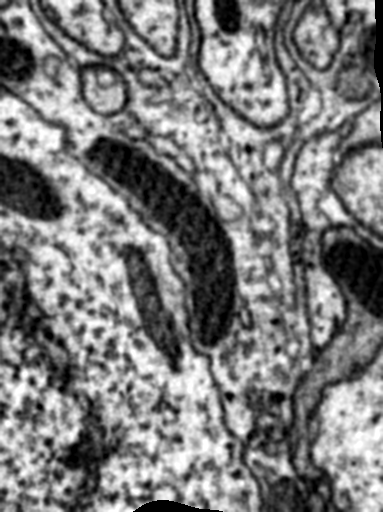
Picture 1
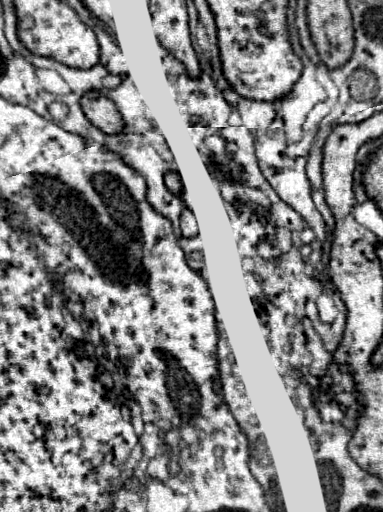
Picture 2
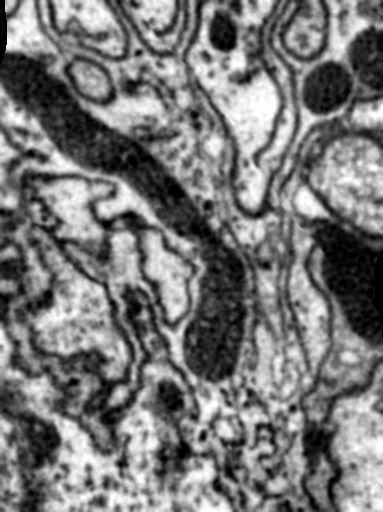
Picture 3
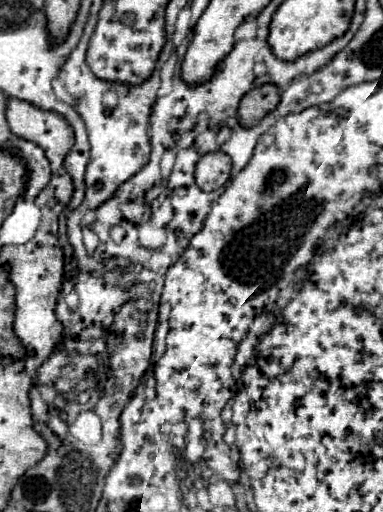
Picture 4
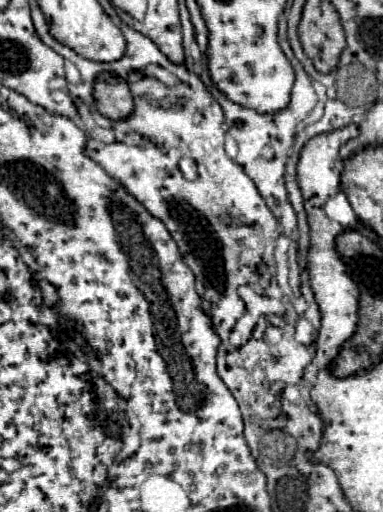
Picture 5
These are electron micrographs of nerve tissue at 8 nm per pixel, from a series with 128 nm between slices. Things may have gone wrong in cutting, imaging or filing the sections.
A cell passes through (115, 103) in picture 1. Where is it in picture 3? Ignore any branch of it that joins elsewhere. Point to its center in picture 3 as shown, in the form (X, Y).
(93, 82)

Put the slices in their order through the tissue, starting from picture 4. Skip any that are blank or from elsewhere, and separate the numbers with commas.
4, 2, 5, 1, 3

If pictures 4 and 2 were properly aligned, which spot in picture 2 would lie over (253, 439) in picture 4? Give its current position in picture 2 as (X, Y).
(124, 431)

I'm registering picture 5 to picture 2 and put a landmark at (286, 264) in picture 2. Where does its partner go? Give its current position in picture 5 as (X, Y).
(266, 269)

